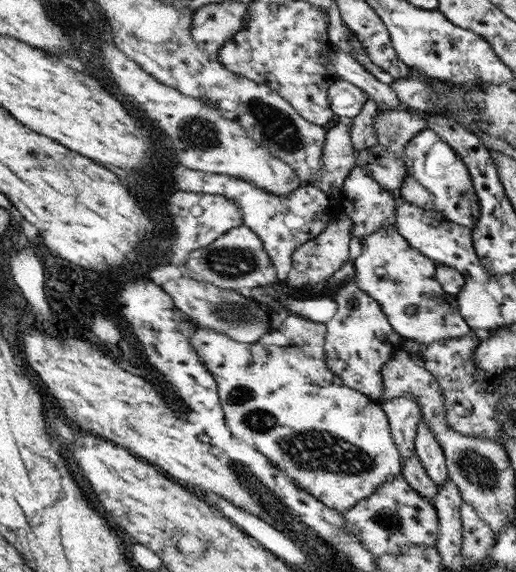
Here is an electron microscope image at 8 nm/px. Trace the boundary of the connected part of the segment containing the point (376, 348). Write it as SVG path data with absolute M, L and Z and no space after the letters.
M347 283L339 289L332 289L328 295L336 304L334 316L330 321L326 322L327 333L324 342L324 362L336 376L341 378L344 386L353 388L354 390L376 400L384 394L381 377L381 366L392 358L392 353L402 349L403 344L407 341L401 334L398 334L382 312L379 302L367 292L364 292L355 283Z

